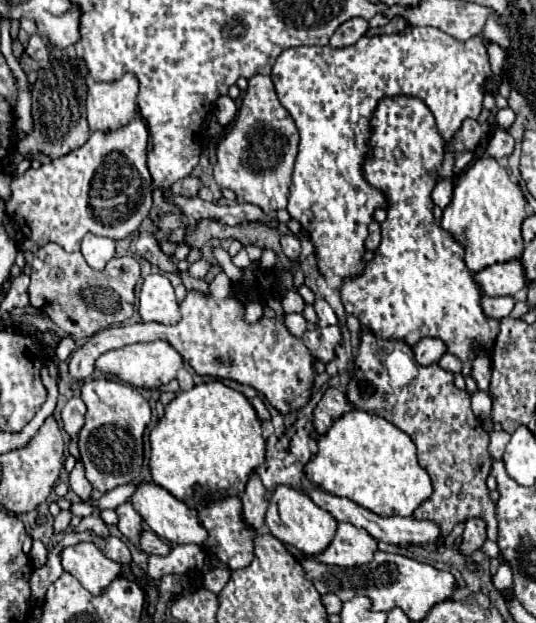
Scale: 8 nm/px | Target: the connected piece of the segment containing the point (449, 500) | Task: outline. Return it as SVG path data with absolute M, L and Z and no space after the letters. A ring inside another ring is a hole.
M361 330L359 354L345 392L347 400L359 410L393 422L415 442L419 464L431 476L433 494L413 512L413 518L435 522L441 528L441 538L449 536L457 522L481 518L487 528L487 538L495 542L495 504L491 502L489 488L485 484L493 458L487 452L489 434L481 428L481 420L471 410L471 396L465 390L459 390L453 382L453 372L443 370L437 362L421 366L415 380L393 390L385 368L385 358L393 348L407 348L407 344L401 340L381 340L371 330Z

